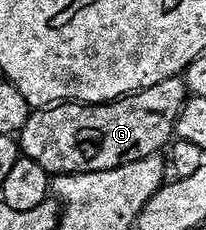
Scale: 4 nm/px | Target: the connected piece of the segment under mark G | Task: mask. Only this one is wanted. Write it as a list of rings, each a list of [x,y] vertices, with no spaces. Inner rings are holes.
[[[173,75],[164,81],[156,81],[156,85],[144,87],[133,95],[124,95],[121,99],[112,99],[108,103],[67,101],[31,110],[16,138],[21,154],[36,161],[36,165],[42,166],[51,177],[116,169],[120,165],[146,159],[149,155],[157,155],[163,150],[162,146],[165,148],[171,142],[176,117],[186,98],[188,92],[185,78]]]

